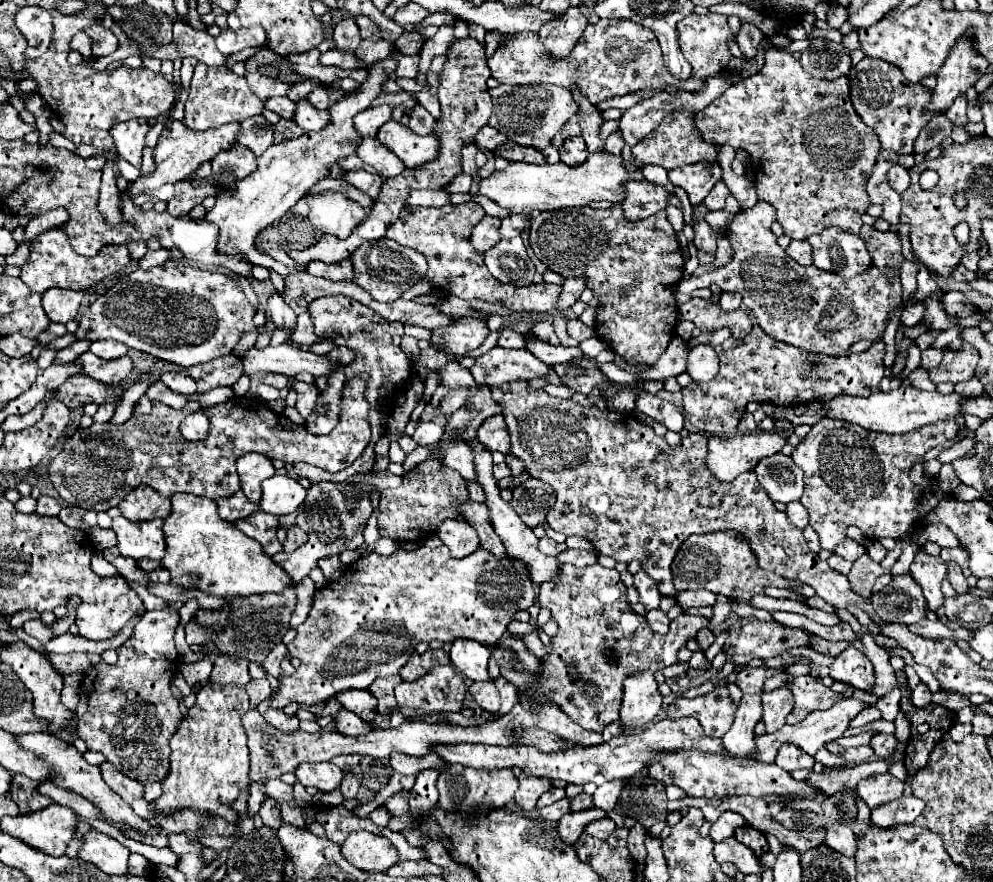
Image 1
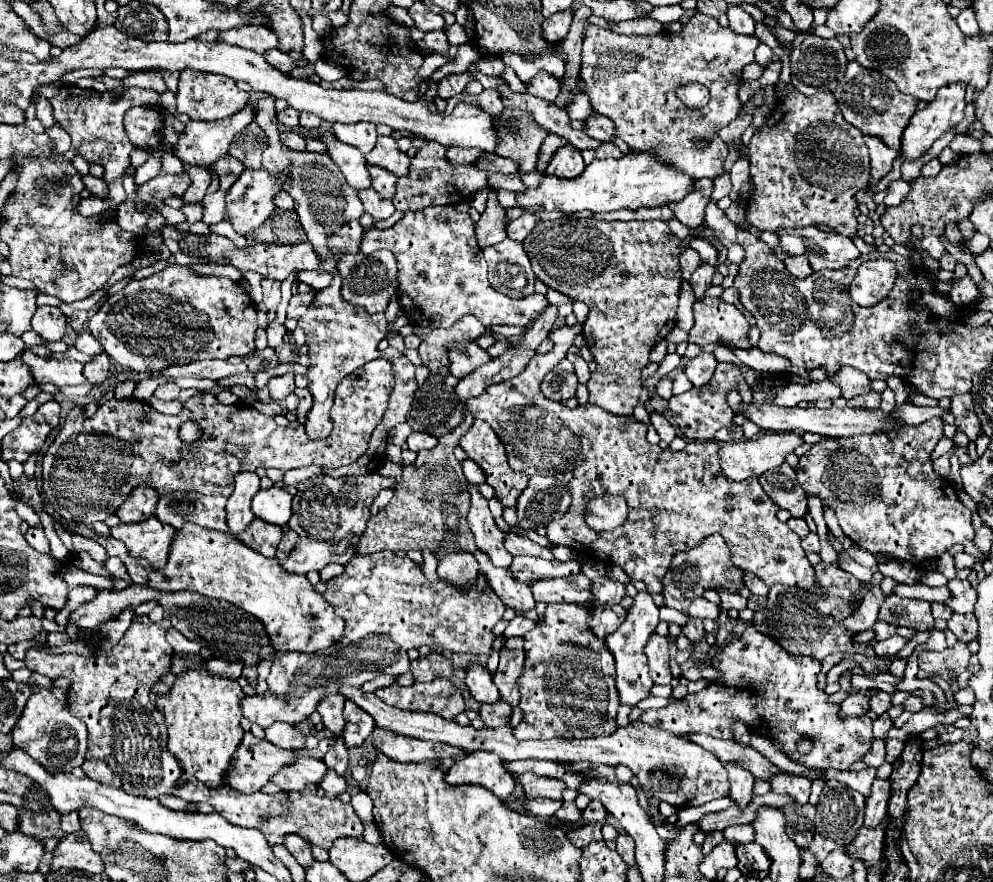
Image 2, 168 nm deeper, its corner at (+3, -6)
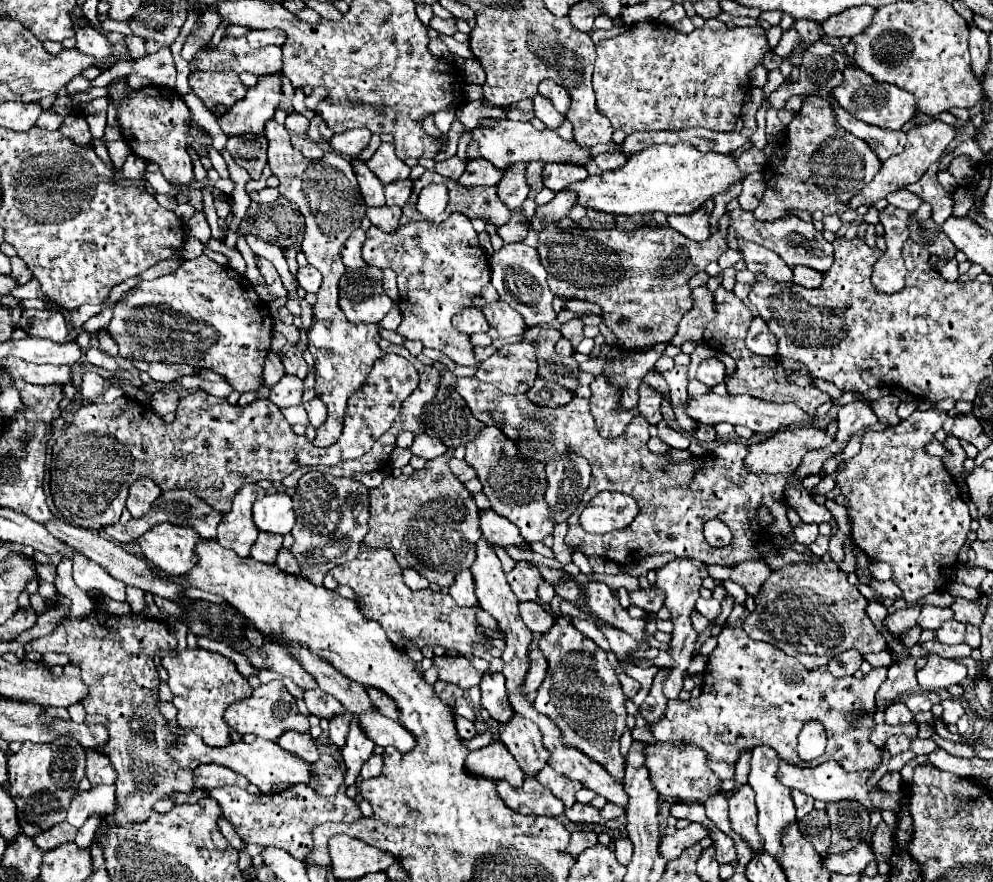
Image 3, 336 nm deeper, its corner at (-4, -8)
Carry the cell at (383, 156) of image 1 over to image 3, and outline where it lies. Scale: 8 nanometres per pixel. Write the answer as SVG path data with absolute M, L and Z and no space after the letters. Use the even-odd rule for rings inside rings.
M397 180L395 184L385 186L385 198L387 198L387 206L399 206L403 208L405 202L409 200L413 190L413 182L411 180Z

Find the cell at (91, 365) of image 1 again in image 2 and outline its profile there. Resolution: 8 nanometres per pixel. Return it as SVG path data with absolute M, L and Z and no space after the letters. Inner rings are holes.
M26 350L22 354L22 358L24 358L24 364L28 364L32 368L32 374L38 384L44 384L44 382L50 382L54 386L88 384L88 380L82 374L84 366L78 360L64 360L64 358L48 360L44 356L38 356L32 350Z

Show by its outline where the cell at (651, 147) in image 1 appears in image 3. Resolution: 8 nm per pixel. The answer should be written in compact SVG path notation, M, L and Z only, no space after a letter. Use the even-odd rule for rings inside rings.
M711 18L703 28L681 34L659 20L633 24L627 32L601 40L593 70L597 110L623 132L709 128L731 132L749 88L749 70L769 50L765 30L745 26L729 30Z

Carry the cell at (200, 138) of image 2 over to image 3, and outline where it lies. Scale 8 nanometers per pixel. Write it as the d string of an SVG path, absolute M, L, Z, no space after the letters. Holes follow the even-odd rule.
M281 74L259 76L257 84L251 86L243 100L233 104L225 116L217 122L223 126L227 136L245 132L263 132L265 124L273 118L281 104Z

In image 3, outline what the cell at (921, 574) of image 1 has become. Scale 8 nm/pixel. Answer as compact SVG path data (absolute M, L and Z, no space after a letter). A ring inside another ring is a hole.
M949 620L937 630L937 640L941 644L965 644L965 626L957 620Z

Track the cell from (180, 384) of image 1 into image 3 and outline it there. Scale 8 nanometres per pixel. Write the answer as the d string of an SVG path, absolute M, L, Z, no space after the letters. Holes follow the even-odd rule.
M161 388L157 390L153 396L151 396L151 408L159 414L159 416L165 416L169 412L175 412L177 410L177 404L179 404L179 394L173 390L173 388Z

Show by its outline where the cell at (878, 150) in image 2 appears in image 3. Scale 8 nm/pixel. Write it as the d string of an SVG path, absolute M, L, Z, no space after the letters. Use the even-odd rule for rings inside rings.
M813 90L809 92L807 96L819 96L823 100L829 100L831 102L831 108L833 108L833 114L837 118L837 124L841 128L845 128L847 132L851 132L853 136L865 140L873 150L875 154L879 156L879 160L887 160L899 152L903 152L903 146L905 146L905 132L895 132L895 130L883 130L883 128L875 128L871 124L865 124L861 120L857 120L855 116L851 116L849 112L845 112L837 100L833 98L833 94L829 92L821 92L821 90Z

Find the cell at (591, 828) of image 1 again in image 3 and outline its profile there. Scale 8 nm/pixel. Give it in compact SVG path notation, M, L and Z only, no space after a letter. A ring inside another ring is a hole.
M573 832L571 842L567 846L567 854L577 858L585 848L591 848L597 844L597 834L595 832Z

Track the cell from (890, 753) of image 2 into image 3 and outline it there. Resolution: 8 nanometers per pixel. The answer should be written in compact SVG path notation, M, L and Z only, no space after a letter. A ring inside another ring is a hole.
M915 738L915 740L911 742L911 750L913 750L915 754L929 754L929 752L937 750L937 744L935 744L933 740L919 740L919 738Z

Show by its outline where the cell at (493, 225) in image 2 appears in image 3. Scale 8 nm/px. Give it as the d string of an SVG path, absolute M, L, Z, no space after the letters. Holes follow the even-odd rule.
M525 164L523 168L515 168L515 172L507 172L507 176L501 178L501 182L497 184L497 194L499 198L511 208L519 208L527 194L529 194L529 188L527 188L527 182L523 180L523 172L525 172Z

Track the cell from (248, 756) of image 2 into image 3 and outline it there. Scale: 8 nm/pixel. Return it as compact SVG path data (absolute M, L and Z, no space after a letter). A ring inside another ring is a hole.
M203 764L193 770L193 792L189 792L189 794L175 792L171 796L171 800L177 804L195 804L197 800L209 796L209 792L213 788L221 788L221 786L247 788L249 782L245 776L239 776L231 768L223 768L217 764Z

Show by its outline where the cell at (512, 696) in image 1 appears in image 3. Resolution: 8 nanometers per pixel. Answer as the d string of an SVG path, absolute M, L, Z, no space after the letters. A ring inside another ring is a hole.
M531 646L531 670L527 672L527 684L523 684L523 690L527 694L535 692L541 686L545 672L547 672L547 658L537 646Z

